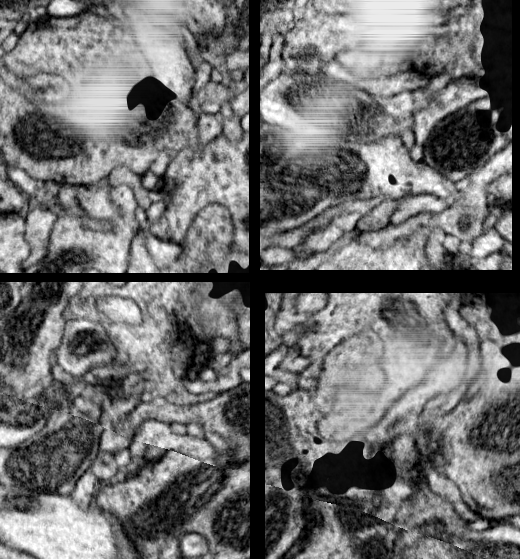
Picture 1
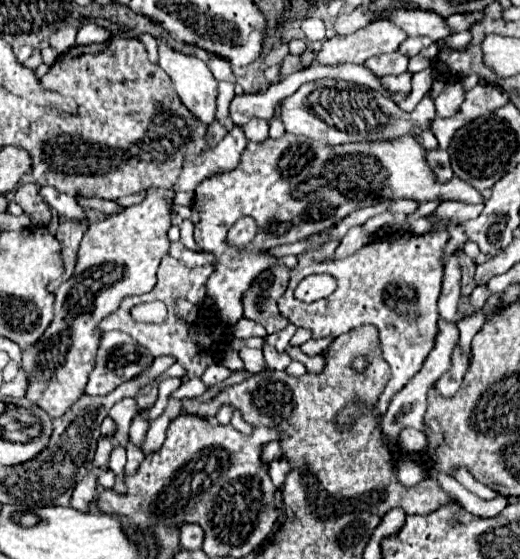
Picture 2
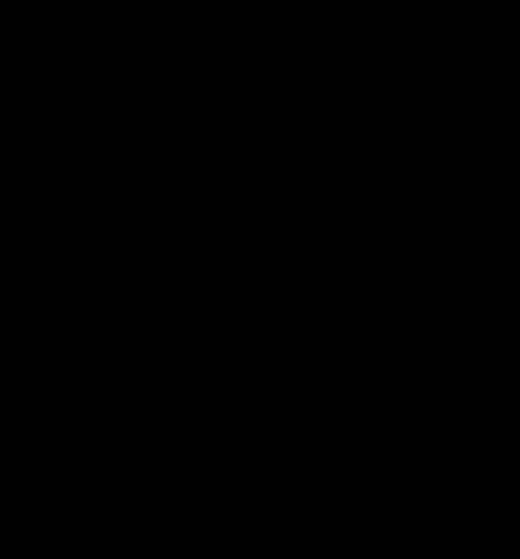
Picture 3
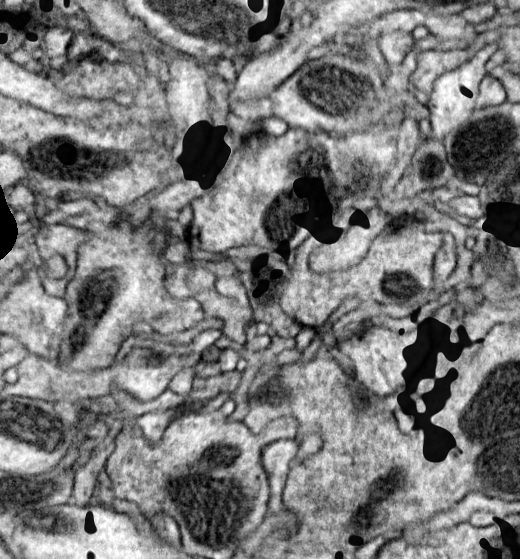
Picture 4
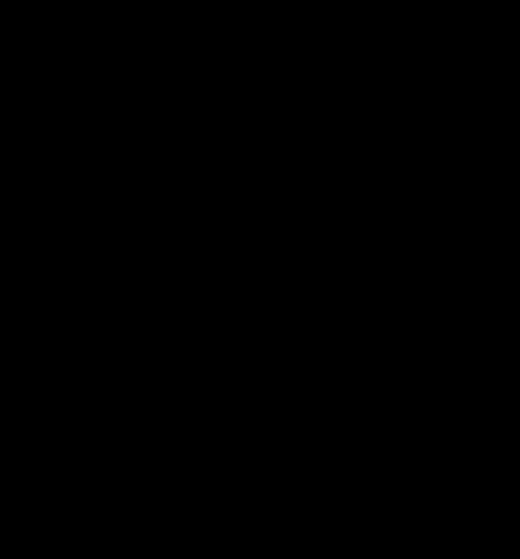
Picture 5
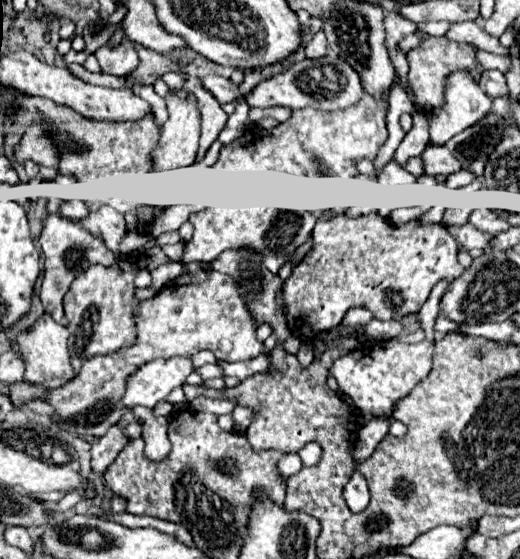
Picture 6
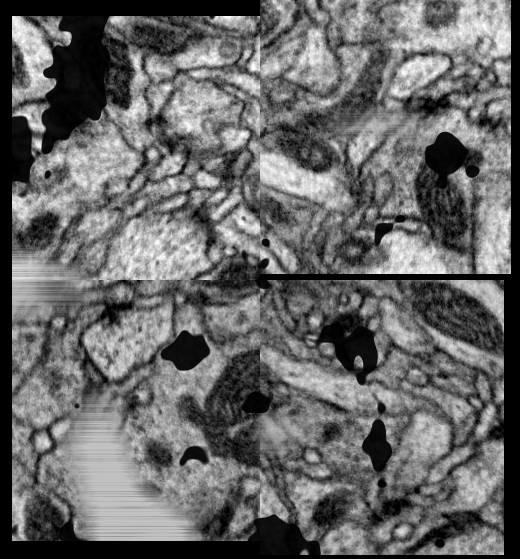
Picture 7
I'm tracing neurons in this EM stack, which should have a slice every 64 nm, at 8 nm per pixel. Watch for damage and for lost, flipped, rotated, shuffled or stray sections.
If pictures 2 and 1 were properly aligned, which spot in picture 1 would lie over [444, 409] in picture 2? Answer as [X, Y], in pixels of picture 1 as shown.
[440, 422]

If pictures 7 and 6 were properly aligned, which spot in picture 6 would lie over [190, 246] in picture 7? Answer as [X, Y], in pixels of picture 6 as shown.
[441, 251]

